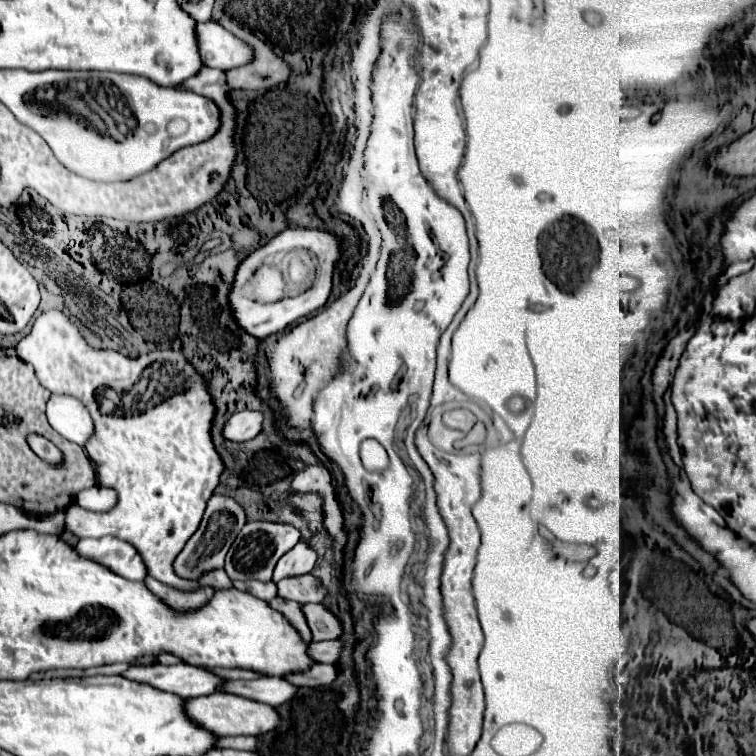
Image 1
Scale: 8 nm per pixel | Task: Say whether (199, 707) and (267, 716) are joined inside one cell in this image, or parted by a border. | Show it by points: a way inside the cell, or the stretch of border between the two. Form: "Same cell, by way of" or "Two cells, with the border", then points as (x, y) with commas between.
Same cell, by way of (200, 712), (224, 723)

